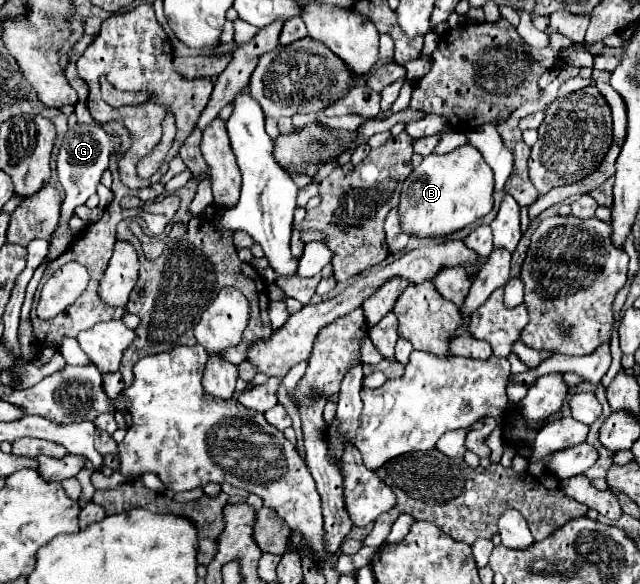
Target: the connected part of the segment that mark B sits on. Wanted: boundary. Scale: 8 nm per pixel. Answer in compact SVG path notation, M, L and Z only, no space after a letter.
M464 143L462 147L446 155L428 155L424 161L414 167L412 175L404 183L400 197L400 221L402 231L412 235L450 235L472 221L480 219L492 209L492 191L494 191L494 173L484 161L482 153Z

